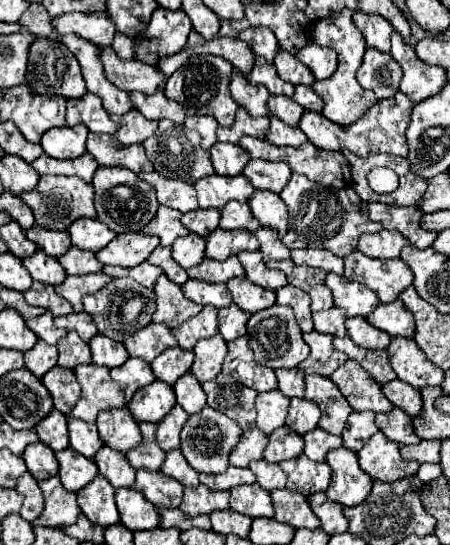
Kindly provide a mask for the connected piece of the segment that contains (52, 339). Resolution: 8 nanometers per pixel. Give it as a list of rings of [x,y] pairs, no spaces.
[[[44,311],[40,317],[34,317],[34,319],[26,321],[26,325],[28,325],[28,329],[32,329],[38,335],[38,339],[42,339],[42,341],[46,341],[50,345],[56,345],[66,335],[66,329],[54,327],[52,319],[54,319],[52,313]]]

